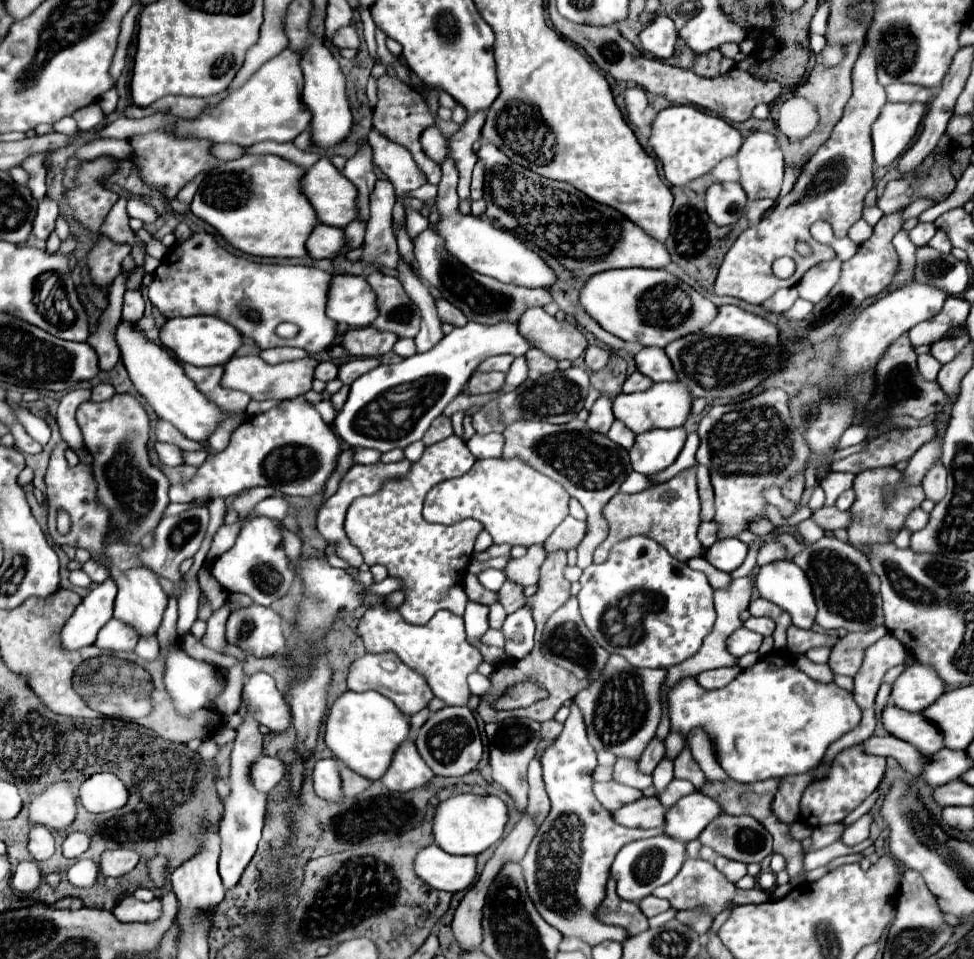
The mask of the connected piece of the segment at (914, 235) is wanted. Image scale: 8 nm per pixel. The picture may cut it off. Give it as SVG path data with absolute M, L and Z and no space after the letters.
M919 223L915 229L911 229L911 241L919 247L919 245L927 245L929 239L935 235L937 227L935 223Z

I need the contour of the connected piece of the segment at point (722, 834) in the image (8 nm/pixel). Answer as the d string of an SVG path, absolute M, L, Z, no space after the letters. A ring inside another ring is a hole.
M721 813L699 835L701 845L709 845L719 855L743 863L761 863L773 853L773 837L749 815L733 817Z

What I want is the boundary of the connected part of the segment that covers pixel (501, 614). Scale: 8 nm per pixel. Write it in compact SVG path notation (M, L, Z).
M494 603L489 607L489 626L491 629L501 629L507 614L501 604Z

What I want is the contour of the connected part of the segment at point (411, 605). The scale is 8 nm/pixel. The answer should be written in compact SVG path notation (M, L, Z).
M451 435L435 445L425 447L423 457L411 465L411 473L399 481L387 481L379 493L359 497L351 503L345 519L345 533L349 541L361 549L367 565L385 565L389 577L401 581L405 601L399 613L407 623L425 625L439 609L463 615L467 595L463 593L463 577L473 557L473 545L483 529L475 519L463 519L455 525L427 523L421 515L425 495L441 481L461 477L475 463L467 445Z

